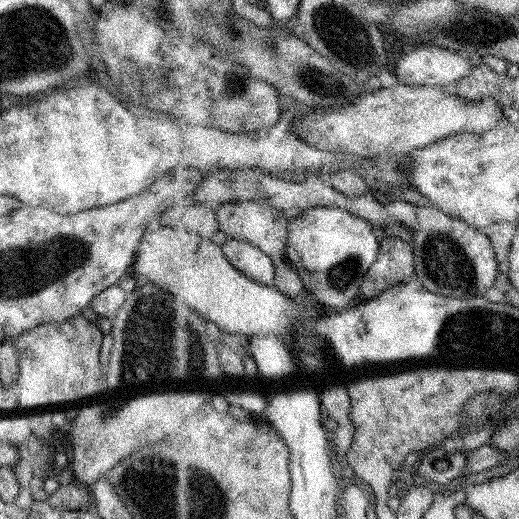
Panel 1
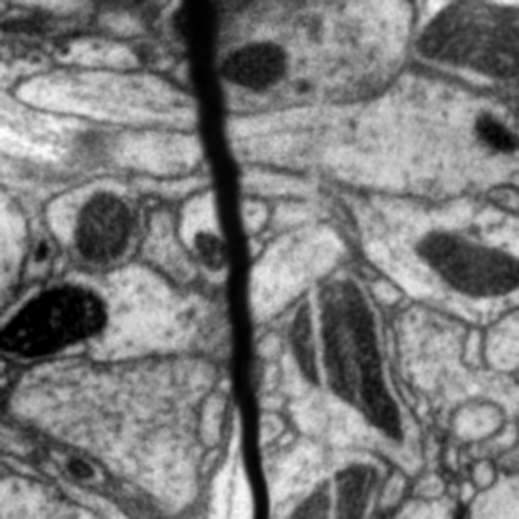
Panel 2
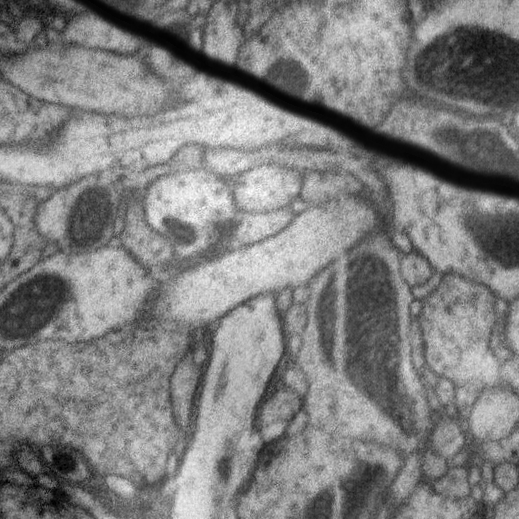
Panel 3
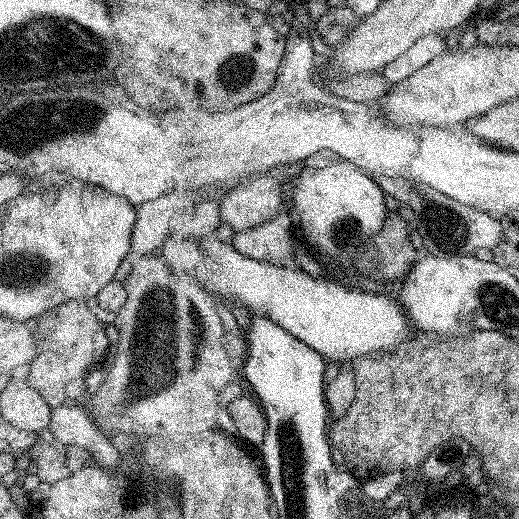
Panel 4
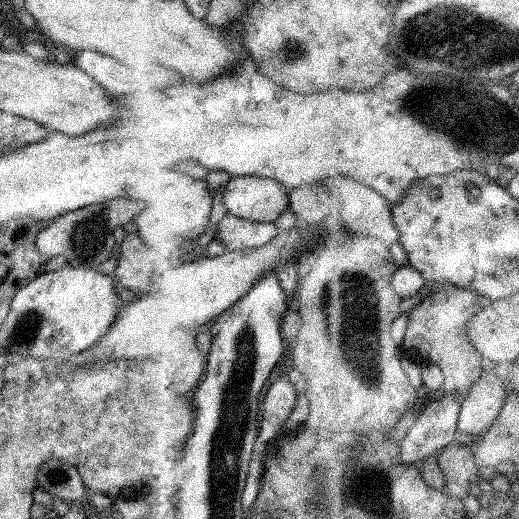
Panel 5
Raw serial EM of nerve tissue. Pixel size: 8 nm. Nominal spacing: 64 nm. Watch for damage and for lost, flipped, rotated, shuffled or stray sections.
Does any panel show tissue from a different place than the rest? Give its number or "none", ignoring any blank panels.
none

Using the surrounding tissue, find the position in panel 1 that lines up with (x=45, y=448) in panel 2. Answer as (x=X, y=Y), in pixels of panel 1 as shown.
(x=478, y=444)

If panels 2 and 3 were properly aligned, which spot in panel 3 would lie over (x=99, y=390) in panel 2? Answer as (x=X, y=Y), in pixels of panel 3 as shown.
(x=82, y=375)

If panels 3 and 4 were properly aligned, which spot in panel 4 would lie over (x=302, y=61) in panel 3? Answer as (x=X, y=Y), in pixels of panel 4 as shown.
(x=222, y=54)

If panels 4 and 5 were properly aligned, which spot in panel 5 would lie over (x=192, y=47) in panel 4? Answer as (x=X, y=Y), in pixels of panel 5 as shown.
(x=337, y=26)

